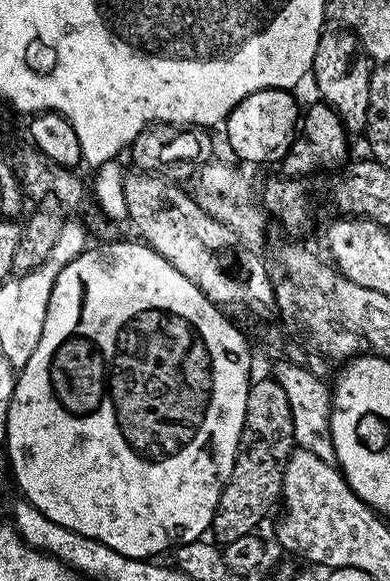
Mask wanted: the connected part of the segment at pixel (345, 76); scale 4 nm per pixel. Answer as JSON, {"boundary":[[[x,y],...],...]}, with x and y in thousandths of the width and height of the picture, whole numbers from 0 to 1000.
{"boundary":[[[849,46],[821,62],[795,131],[808,133],[815,165],[859,189],[892,231],[928,231],[941,220],[954,124],[956,107],[908,57],[877,46]]]}

